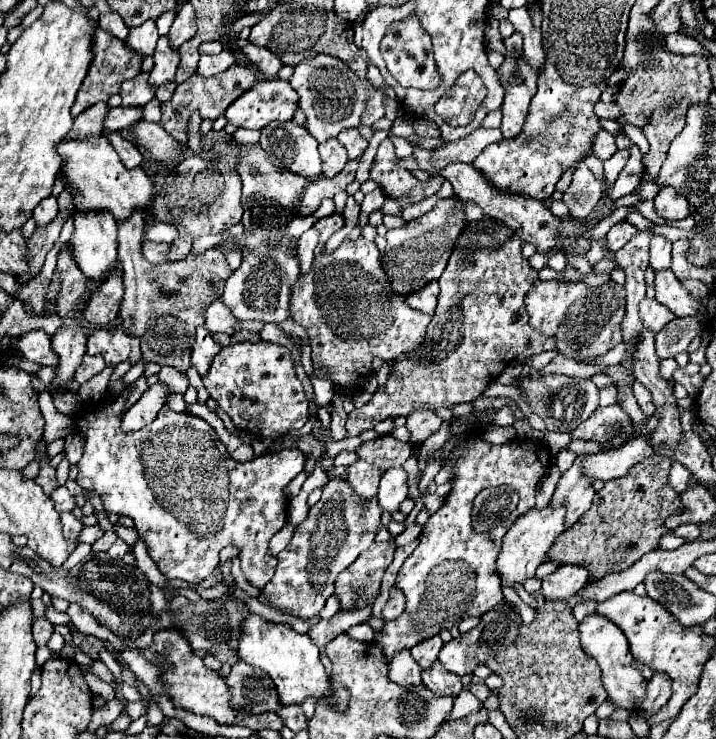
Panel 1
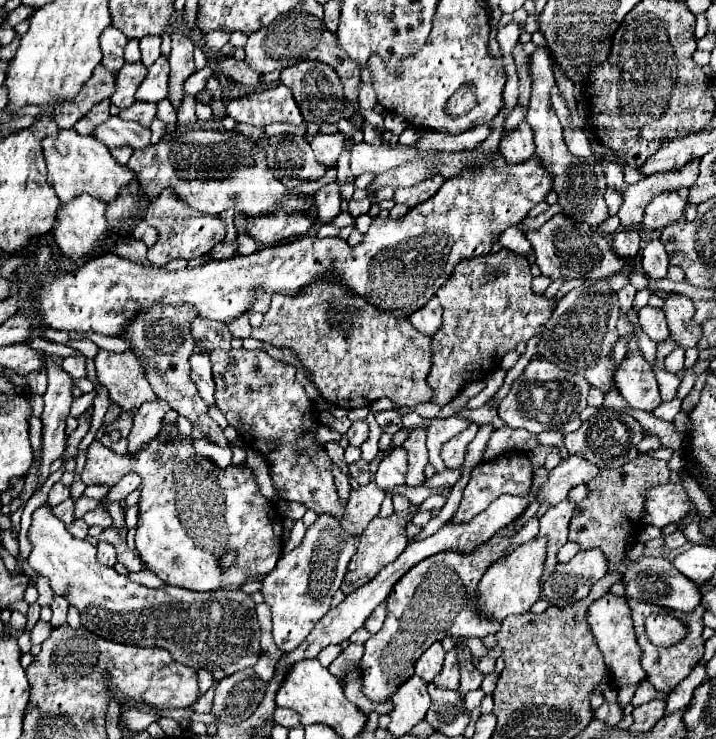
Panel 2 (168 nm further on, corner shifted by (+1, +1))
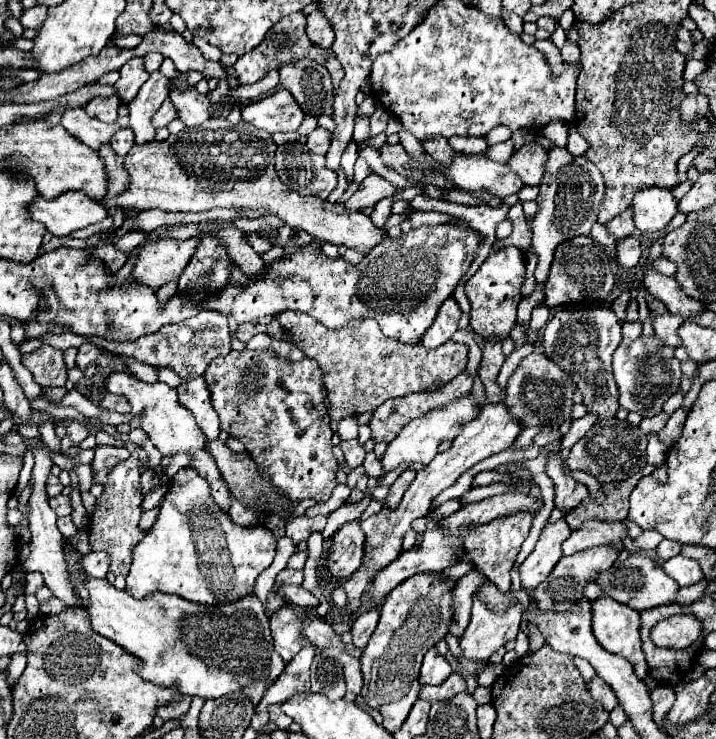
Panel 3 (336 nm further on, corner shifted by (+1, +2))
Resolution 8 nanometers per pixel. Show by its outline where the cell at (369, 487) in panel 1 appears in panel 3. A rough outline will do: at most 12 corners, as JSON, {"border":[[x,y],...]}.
{"border":[[359,521],[333,535],[329,577],[351,575],[361,565],[363,537]]}

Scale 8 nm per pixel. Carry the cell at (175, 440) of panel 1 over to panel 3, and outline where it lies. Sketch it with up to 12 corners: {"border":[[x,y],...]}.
{"border":[[193,467],[133,549],[127,591],[217,605],[273,563]]}

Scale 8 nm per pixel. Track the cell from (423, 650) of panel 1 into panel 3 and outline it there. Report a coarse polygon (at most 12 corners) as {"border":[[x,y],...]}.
{"border":[[437,649],[425,653],[419,683],[443,683],[453,669]]}

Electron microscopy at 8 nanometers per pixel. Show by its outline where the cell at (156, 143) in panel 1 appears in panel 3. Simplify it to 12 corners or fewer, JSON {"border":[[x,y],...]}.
{"border":[[83,109],[65,111],[61,125],[85,145],[99,149],[115,131],[129,127],[91,119]]}

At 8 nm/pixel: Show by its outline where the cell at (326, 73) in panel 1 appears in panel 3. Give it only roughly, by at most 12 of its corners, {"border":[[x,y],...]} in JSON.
{"border":[[317,61],[283,65],[279,85],[307,115],[333,113],[329,71]]}

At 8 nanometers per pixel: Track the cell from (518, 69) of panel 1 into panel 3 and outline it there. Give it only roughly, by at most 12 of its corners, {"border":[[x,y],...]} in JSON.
{"border":[[525,143],[507,165],[525,185],[539,185],[545,149]]}

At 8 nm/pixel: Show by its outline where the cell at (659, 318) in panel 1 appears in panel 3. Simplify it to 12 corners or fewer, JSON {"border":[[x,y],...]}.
{"border":[[671,311],[653,317],[655,335],[679,347],[677,327],[683,319]]}

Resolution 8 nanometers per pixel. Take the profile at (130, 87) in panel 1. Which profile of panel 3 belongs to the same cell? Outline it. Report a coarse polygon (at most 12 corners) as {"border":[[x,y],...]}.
{"border":[[141,57],[121,67],[115,83],[123,103],[133,101],[147,81]]}

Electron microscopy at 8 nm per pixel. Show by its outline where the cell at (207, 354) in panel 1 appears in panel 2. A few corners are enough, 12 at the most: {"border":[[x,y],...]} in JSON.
{"border":[[207,352],[191,356],[191,380],[207,406],[215,406],[215,384]]}

